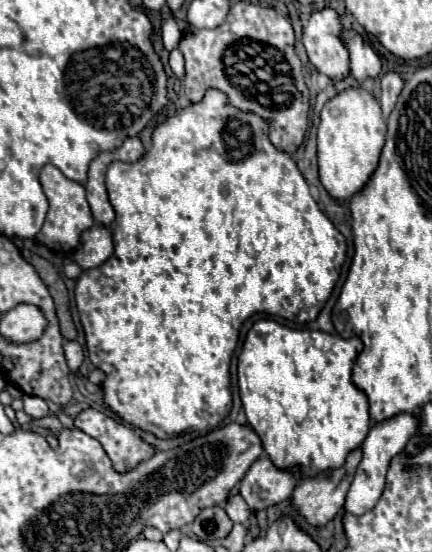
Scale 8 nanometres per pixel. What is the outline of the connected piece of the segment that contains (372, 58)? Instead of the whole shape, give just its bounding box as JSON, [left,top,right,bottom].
[340,29,382,81]

